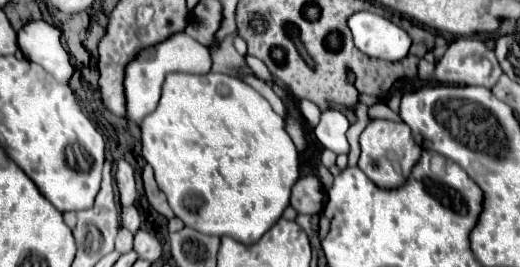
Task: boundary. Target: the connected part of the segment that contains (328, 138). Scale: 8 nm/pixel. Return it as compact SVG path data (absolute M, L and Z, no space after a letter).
M331 109L321 113L321 121L315 127L315 137L323 147L341 155L341 153L349 153L349 143L345 139L347 129L349 129L349 121L345 119L345 115L339 109Z

